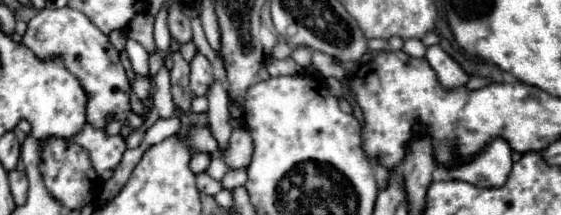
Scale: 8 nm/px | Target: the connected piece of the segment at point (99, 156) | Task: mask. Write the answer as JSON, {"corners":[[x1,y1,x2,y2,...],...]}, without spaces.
{"corners":[[86,125,72,139,74,139,74,143,82,143,82,147,86,147,90,151,90,159,92,159,94,169,98,171,98,177,102,181,112,177,116,165,120,163,124,151,126,151,124,139,120,135,108,137,104,133,104,129,94,129,90,125]]}

